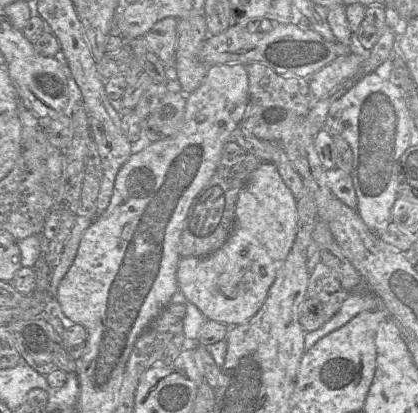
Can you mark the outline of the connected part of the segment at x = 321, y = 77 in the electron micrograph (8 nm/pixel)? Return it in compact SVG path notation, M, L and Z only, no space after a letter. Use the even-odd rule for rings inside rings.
M349 53L337 57L308 78L312 92L312 103L326 96L343 80L353 77L360 69L363 57L358 53Z

